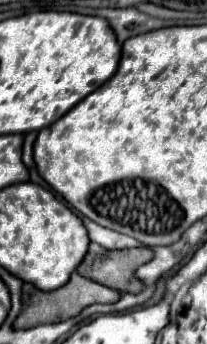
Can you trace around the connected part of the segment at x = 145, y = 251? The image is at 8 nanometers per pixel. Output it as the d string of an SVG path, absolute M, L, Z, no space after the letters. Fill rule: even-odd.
M92 242L86 258L78 266L78 272L84 278L106 284L120 292L136 294L136 292L144 290L144 282L136 276L136 270L138 270L138 266L146 264L152 256L154 256L154 252L146 246L106 252L100 244ZM96 258L98 258L98 268L96 268Z

